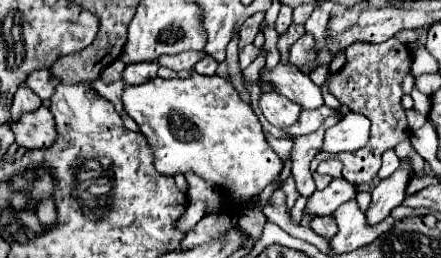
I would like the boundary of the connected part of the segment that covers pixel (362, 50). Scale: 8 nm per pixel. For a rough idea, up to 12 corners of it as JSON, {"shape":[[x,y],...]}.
{"shape":[[397,38],[351,44],[327,86],[371,120],[365,148],[335,156],[359,186],[411,136],[401,82],[413,54]]}

